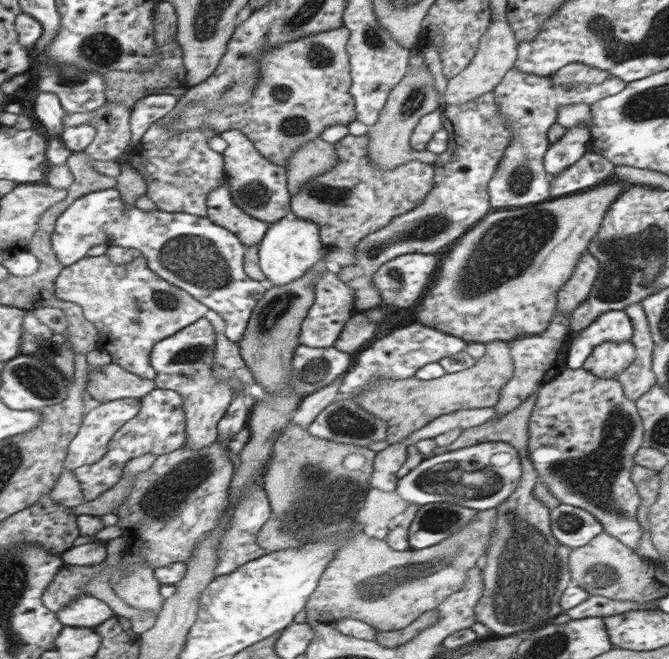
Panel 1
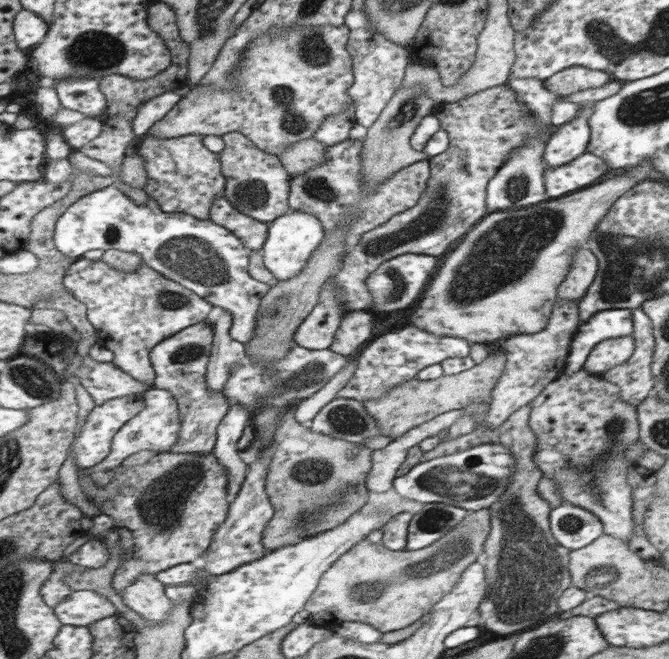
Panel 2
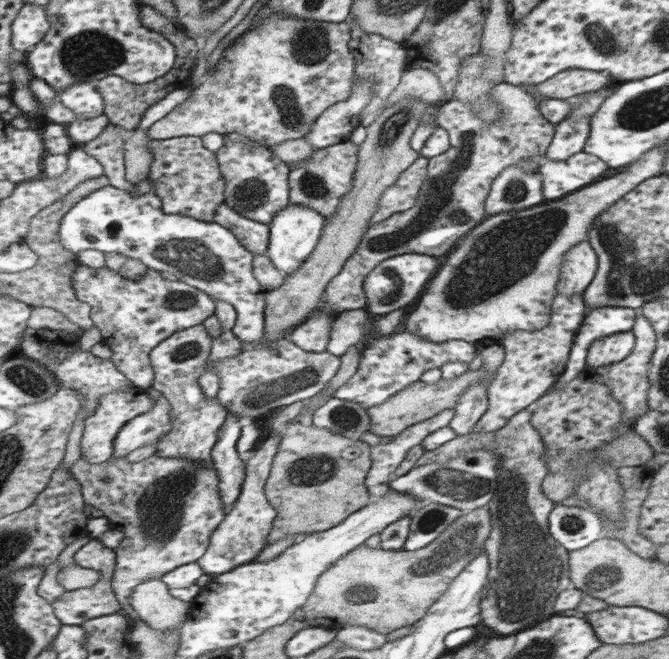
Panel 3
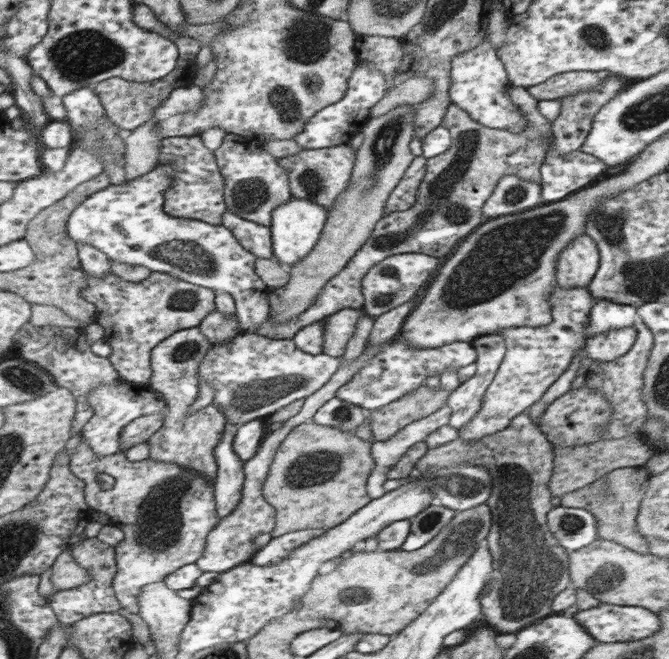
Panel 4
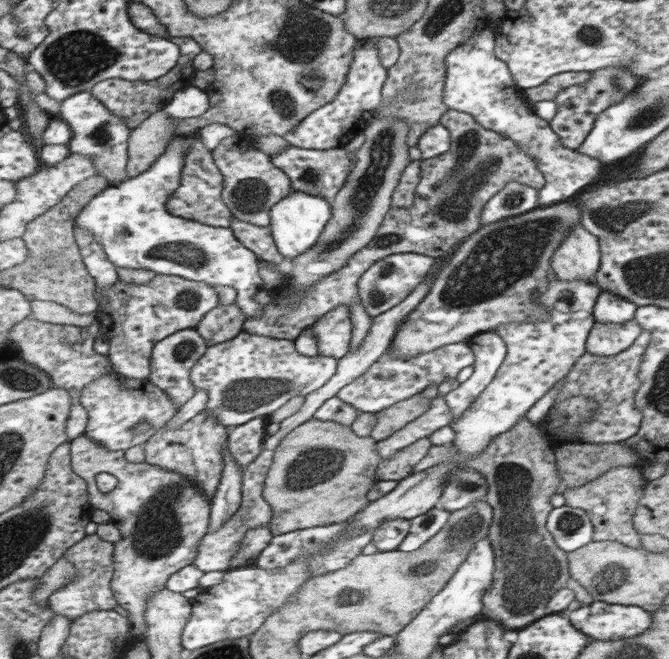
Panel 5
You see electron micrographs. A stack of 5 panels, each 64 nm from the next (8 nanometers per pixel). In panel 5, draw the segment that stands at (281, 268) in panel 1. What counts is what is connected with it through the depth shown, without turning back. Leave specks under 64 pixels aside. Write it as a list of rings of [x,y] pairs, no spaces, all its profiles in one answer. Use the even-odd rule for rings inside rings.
[[[293,190],[293,194],[287,196],[287,200],[283,200],[271,210],[271,218],[273,218],[271,228],[273,228],[275,242],[279,246],[279,252],[293,262],[299,256],[305,256],[309,250],[313,250],[319,244],[319,240],[323,238],[323,232],[327,230],[327,224],[333,218],[333,204],[319,196]]]

